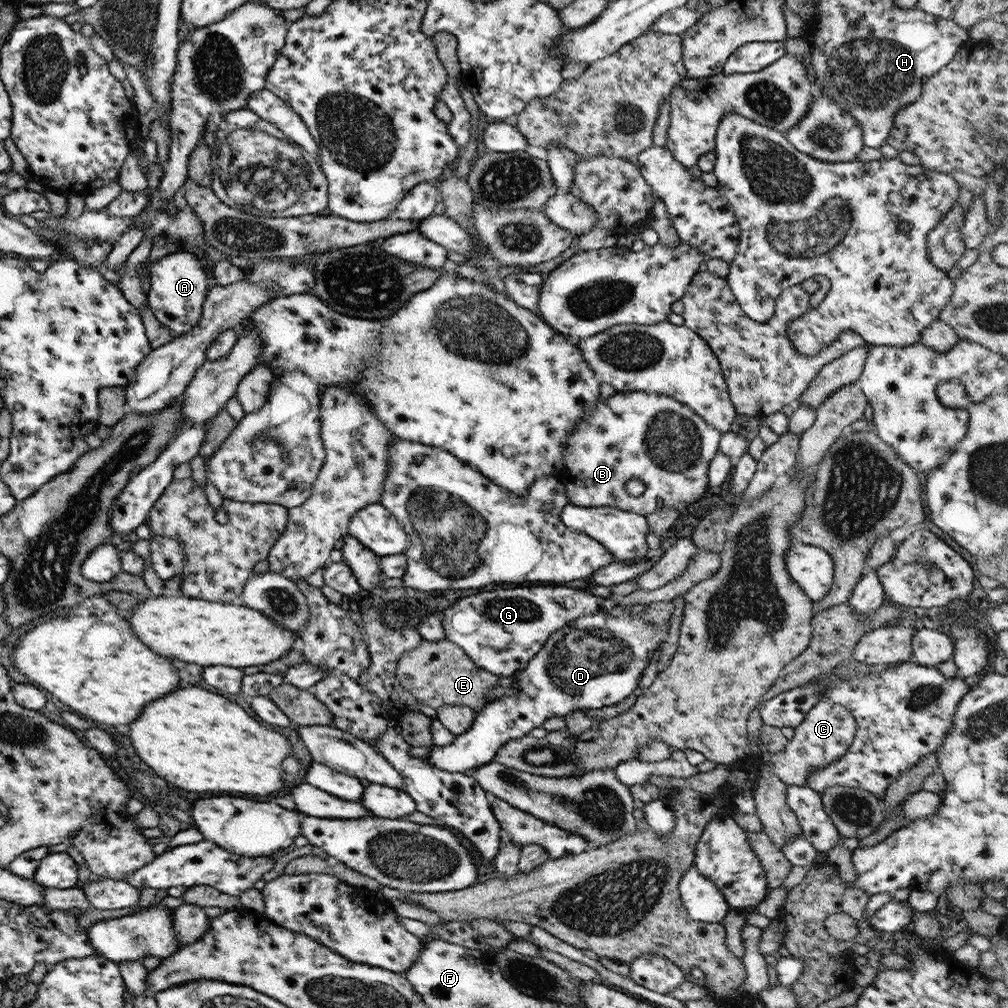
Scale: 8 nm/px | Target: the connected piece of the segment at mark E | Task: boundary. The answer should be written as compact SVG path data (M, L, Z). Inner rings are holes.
M446 639L429 642L421 640L417 647L405 651L395 667L395 676L401 688L408 690L421 704L437 709L442 705L468 706L479 713L484 704L495 698L485 698L485 693L498 686L498 676L473 663L461 648Z

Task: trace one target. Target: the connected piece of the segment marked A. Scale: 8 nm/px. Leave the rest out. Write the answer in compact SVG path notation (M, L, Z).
M182 249L153 262L150 267L150 287L146 300L153 316L170 332L172 338L189 332L199 320L202 304L209 289L205 267L206 258L197 258Z

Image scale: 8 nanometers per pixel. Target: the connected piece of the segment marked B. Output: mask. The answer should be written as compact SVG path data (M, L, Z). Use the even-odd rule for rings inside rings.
M644 391L615 392L609 398L600 398L598 403L576 424L568 436L562 452L562 472L569 504L580 507L612 507L647 516L665 506L685 512L685 508L699 500L707 488L707 469L711 458L718 451L721 433L699 418L687 405L670 396ZM629 479L639 479L645 487L638 497L629 496L624 484Z

